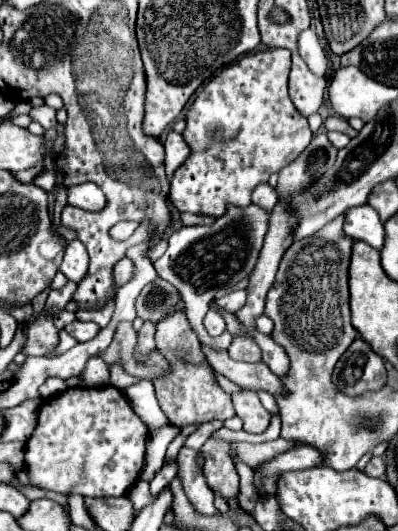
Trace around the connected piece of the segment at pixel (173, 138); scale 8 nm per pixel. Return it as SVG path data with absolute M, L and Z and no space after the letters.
M170 132L166 136L164 146L166 146L166 174L170 178L174 174L174 170L186 160L188 148L186 148L186 142L182 140L182 136L176 132Z

